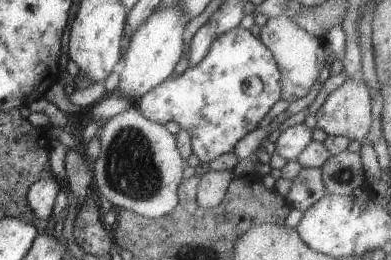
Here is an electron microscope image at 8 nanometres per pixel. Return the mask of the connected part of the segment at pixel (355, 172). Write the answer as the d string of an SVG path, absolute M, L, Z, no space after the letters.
M348 150L331 155L319 167L326 194L348 195L365 179L360 156Z

